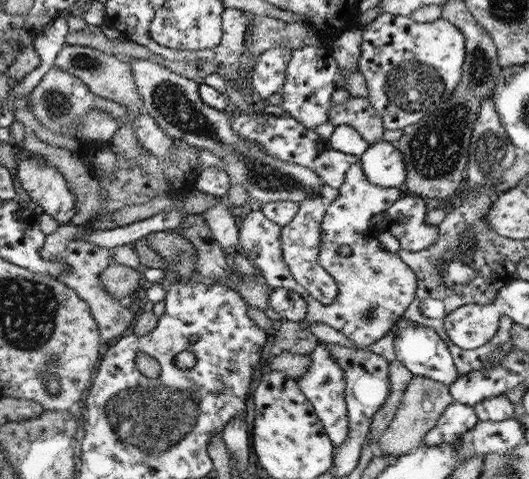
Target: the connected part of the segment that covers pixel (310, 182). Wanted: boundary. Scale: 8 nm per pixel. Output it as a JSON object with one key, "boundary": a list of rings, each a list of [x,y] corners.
{"boundary":[[[119,53],[114,55],[127,63],[135,75],[137,89],[143,99],[144,110],[156,121],[169,137],[185,140],[189,145],[205,151],[213,151],[223,159],[231,184],[240,184],[251,199],[270,201],[294,201],[300,203],[321,195],[323,187],[319,175],[307,167],[285,162],[267,154],[257,142],[251,142],[231,128],[232,114],[210,108],[199,96],[199,84],[177,74],[149,59],[129,59]]]}

